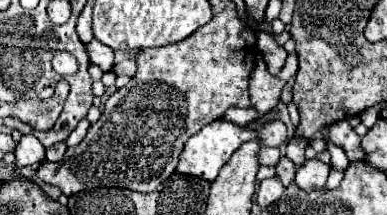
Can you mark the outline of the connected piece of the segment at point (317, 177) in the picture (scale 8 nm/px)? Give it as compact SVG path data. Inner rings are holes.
M309 159L309 161L305 161L305 165L301 165L301 167L297 169L295 183L297 183L303 191L323 189L329 171L331 171L329 165L321 163L319 159Z

